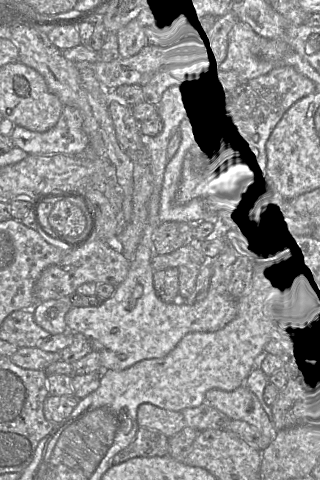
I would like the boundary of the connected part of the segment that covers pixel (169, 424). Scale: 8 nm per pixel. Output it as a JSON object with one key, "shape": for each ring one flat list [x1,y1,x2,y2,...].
{"shape":[[143,403,137,410,139,427,156,430,168,438,186,427,182,412,159,408,150,403]]}

